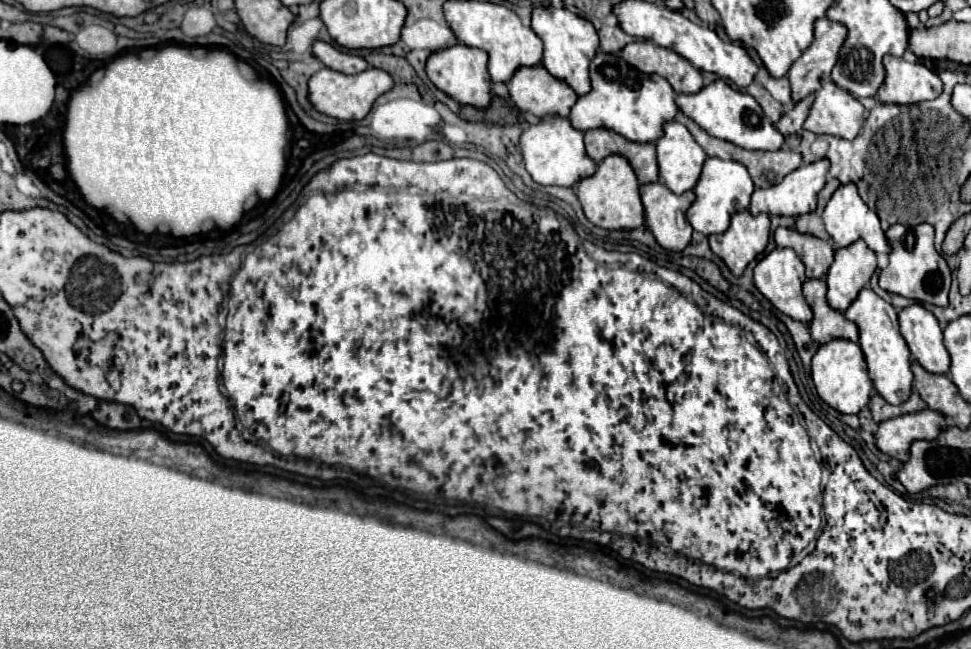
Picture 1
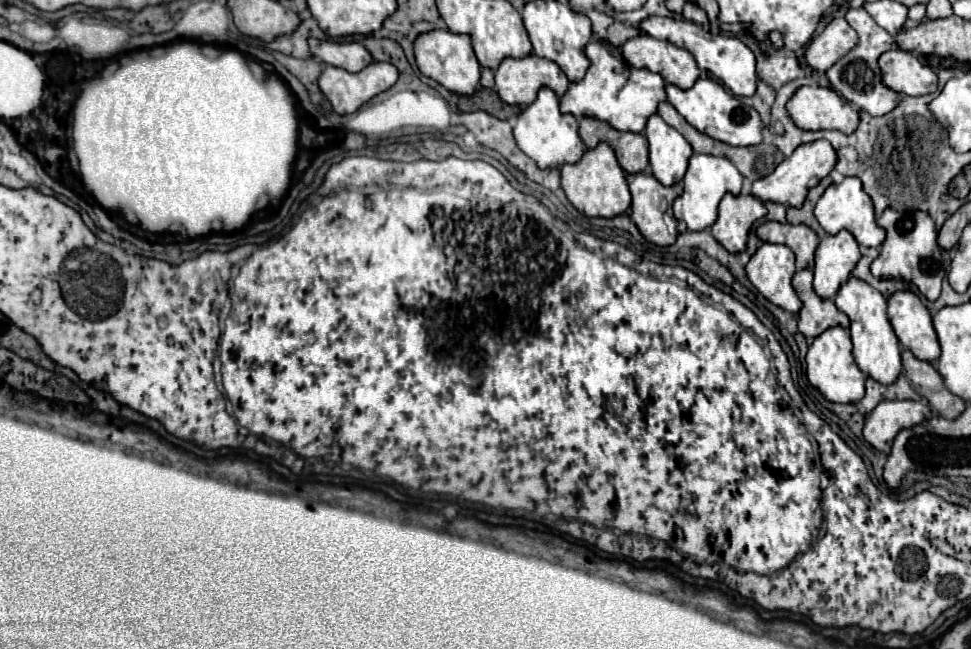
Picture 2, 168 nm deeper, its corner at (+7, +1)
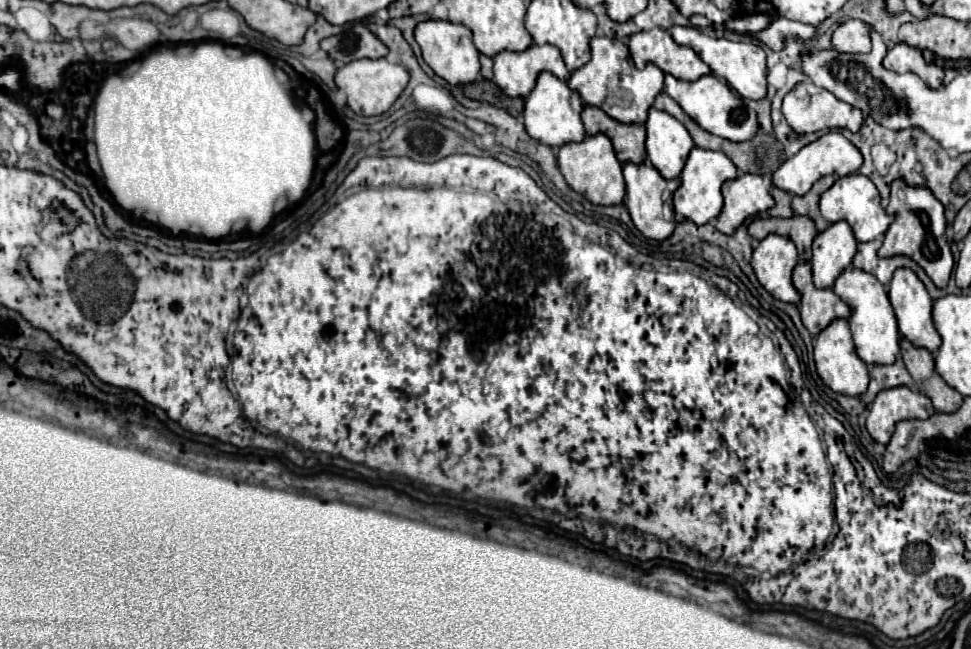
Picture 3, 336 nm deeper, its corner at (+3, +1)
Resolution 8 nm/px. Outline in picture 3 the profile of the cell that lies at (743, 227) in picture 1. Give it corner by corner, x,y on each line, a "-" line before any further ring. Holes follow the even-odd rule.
740,174
734,180
726,180
722,186
724,208
716,218
716,228
722,234
732,234
746,218
764,212
774,206
774,198
768,186
758,174

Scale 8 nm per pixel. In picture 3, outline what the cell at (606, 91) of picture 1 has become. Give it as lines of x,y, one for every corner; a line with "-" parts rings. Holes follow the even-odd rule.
596,36
590,40
590,48
590,62
586,62
568,78
568,86
580,92
584,104
602,108
614,120
624,124
644,124
654,98
664,88
664,72
654,64
646,64
642,70
638,70
630,58
628,46
620,40

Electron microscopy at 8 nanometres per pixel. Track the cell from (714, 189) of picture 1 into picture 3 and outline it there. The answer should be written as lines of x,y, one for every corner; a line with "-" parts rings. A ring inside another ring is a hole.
698,146
692,148
692,152
688,154
688,160
686,160
686,166
680,174
680,186
674,192
674,212
692,220
698,226
714,220
718,216
718,212
722,210
720,188
726,180
732,180
734,176
738,176
738,170
734,168
732,160
724,152
704,150

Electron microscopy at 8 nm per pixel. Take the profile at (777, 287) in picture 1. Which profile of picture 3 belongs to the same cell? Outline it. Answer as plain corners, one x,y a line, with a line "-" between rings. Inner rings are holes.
770,234
754,248
752,268
758,282
778,300
798,304
800,292
792,284
792,270
798,262
796,246
790,238

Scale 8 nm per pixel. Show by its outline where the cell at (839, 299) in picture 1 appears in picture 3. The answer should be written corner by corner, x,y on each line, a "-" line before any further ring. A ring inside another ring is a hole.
840,220
818,232
812,244
812,276
816,288
832,288
834,280
844,268
852,264
856,252
856,238
852,228

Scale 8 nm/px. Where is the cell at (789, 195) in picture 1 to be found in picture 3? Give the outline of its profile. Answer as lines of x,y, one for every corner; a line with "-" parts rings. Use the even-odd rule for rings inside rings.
828,132
824,136
820,136
816,142
812,144
806,144
796,156
792,156
790,160
786,160
772,176
772,182
786,190
786,192
792,192
796,196
804,196
812,184
816,180
820,180
822,176
826,174
834,174
834,176
846,176
846,174
852,174
852,172
858,172
862,166
862,154
860,150
850,142
846,140
840,132

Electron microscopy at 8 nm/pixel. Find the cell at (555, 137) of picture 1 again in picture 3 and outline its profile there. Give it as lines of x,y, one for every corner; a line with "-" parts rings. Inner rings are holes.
542,72
536,80
534,90
526,98
526,108
524,108
524,124
526,130
534,140
540,140
542,144
548,146
562,146
568,142
582,142
586,138
580,112
584,104
580,100
580,94
576,90
568,88
566,80
556,78
552,72

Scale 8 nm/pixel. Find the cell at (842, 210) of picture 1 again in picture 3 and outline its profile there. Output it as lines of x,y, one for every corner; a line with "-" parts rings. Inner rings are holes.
848,174
848,176
838,178
832,184
832,188
828,188
820,196
820,210
828,222
846,220
858,242
870,242
876,236
884,234
886,228
890,226
890,220
892,220
892,216
888,216
886,210
880,206
880,194
878,194
874,182
862,174

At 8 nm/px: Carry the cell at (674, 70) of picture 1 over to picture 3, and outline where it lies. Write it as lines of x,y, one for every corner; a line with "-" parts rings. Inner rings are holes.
652,28
648,32
636,32
628,42
632,60
638,68
644,64
656,64
662,72
680,80
698,80
710,74
710,68
700,60
692,48
678,46
668,30

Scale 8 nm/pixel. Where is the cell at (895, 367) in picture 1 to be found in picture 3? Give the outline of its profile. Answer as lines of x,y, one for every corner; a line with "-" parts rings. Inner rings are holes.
854,266
846,268
834,282
834,294
850,306
850,330
856,344
858,356
866,364
892,364
900,352
900,338
898,338
898,324
894,310
890,306
886,288
878,282
878,278
870,272
858,270

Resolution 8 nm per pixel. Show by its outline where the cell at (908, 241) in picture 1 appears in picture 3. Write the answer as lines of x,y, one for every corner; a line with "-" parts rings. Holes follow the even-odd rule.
896,178
890,186
890,204
886,212
892,214
894,220
886,230
886,238
878,254
910,256
926,270
926,274
938,288
944,288
954,268
954,256
946,240
946,218
944,218
944,206
940,204
940,200
936,200
928,188
908,186
904,178

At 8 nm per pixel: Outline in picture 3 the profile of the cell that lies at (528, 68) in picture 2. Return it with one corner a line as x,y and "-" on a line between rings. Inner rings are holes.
532,44
524,52
502,50
494,56
494,82
508,96
526,98
544,70
562,80
568,78
568,68
556,46

